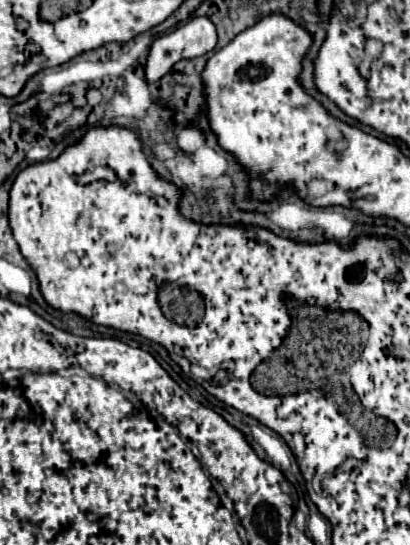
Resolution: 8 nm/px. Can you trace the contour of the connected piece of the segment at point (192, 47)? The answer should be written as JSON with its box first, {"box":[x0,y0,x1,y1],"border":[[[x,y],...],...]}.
{"box":[145,17,217,81],"border":[[[193,17],[167,35],[155,39],[145,75],[149,81],[159,81],[177,61],[187,57],[201,57],[217,45],[215,25],[207,17]]]}

